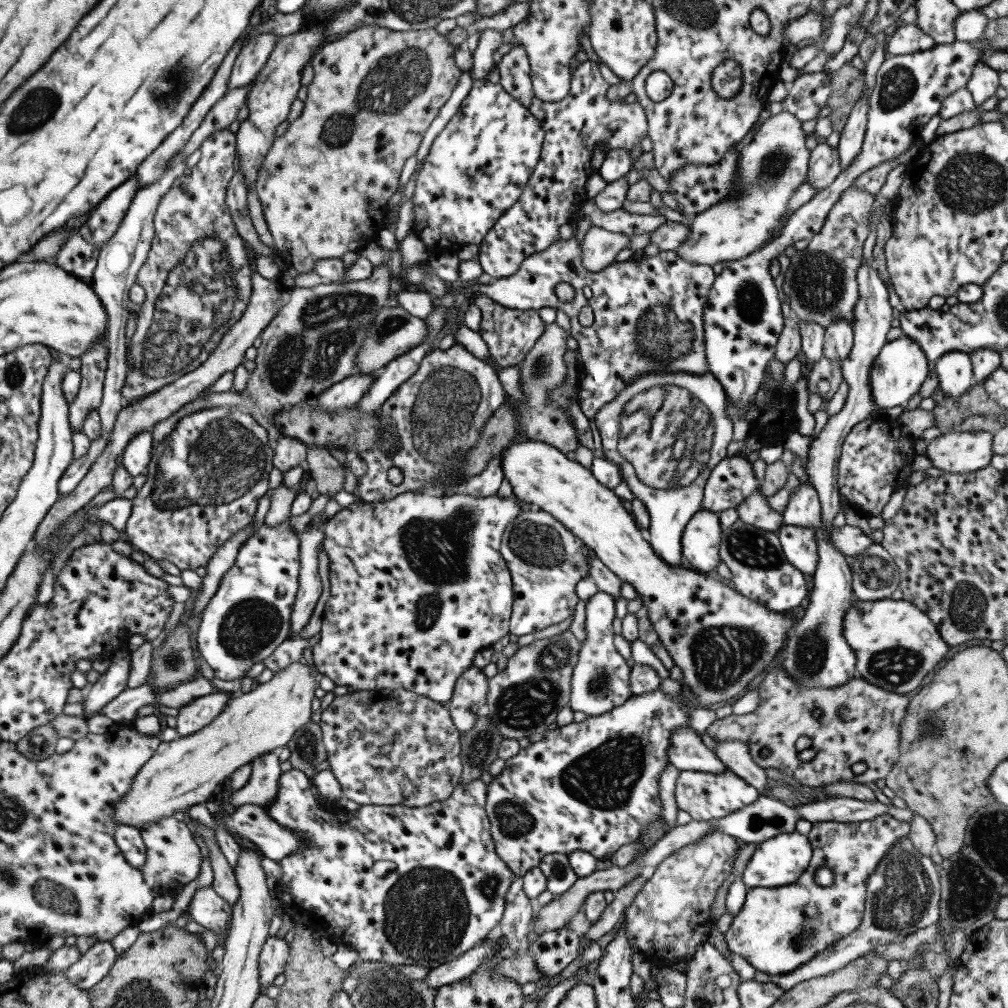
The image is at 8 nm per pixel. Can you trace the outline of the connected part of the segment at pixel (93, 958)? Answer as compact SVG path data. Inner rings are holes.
M110 941L96 942L80 959L69 966L64 974L74 986L88 991L98 984L112 968L117 959Z

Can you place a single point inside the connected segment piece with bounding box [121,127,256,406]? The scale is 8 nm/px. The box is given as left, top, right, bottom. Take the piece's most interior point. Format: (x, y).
(197, 277)

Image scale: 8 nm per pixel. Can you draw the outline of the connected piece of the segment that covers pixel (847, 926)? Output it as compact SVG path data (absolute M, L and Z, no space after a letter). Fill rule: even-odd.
M882 814L872 821L814 823L807 835L813 849L813 858L808 868L792 884L776 888L754 887L747 891L745 904L733 918L730 929L725 934L728 949L738 953L759 972L776 976L788 974L812 960L818 952L833 948L860 926L865 913L866 880L876 871L880 860L890 852L890 848L896 846L898 840L908 836L910 830L909 822L896 820L888 814ZM818 868L830 868L834 872L834 883L829 887L815 883L814 874Z

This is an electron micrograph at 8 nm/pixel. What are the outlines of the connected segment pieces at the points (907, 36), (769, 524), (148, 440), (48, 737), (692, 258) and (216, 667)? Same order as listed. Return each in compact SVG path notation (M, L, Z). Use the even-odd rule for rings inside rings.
M915 23L902 24L890 32L887 40L887 52L890 55L908 54L923 51L936 45L936 41Z
M758 490L738 505L739 518L746 524L778 533L784 526L782 513L770 507L766 495Z
M138 432L128 444L120 457L121 466L128 471L130 476L140 476L147 471L151 455L153 454L154 442L151 432Z
M48 723L34 728L21 738L16 742L16 748L30 759L42 760L55 753L58 740L58 731L54 731L54 727Z
M785 108L780 114L762 123L750 144L740 152L738 182L734 183L734 191L690 218L690 236L682 246L676 248L678 255L690 263L714 266L718 262L726 264L729 261L740 260L764 247L772 238L772 232L780 226L780 220L786 216L788 202L794 196L796 188L800 188L800 184L807 180L811 151L804 143L802 122Z
M290 520L278 526L262 525L254 532L236 555L231 566L220 581L217 592L201 612L196 642L199 654L220 680L243 678L256 664L268 658L278 645L290 636L290 616L299 589L300 538L294 532Z

